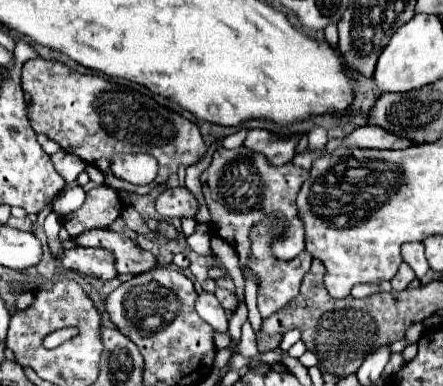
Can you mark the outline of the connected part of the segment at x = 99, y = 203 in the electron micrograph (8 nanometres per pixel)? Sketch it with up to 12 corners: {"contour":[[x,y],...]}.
{"contour":[[114,188],[88,192],[82,208],[62,216],[70,236],[110,228],[122,216]]}

